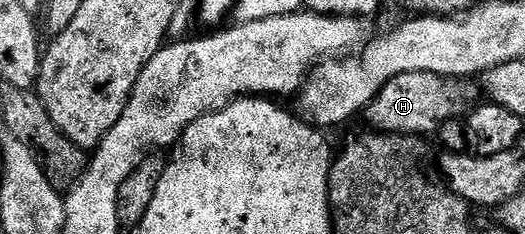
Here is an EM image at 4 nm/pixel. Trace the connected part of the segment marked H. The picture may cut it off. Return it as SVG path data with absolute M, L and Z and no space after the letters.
M430 71L399 73L387 81L387 85L383 85L380 93L369 102L363 119L369 122L366 124L372 130L383 131L386 135L432 136L445 121L464 116L474 106L473 91L465 83L468 82L457 82Z

